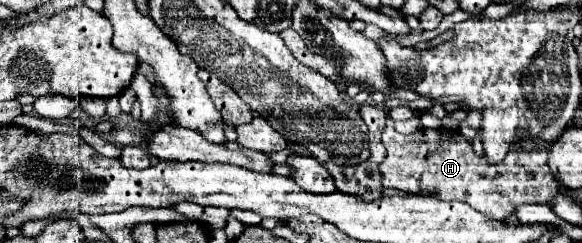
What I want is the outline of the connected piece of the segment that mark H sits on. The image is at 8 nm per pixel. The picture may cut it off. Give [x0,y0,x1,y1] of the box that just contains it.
[379,118,561,220]

